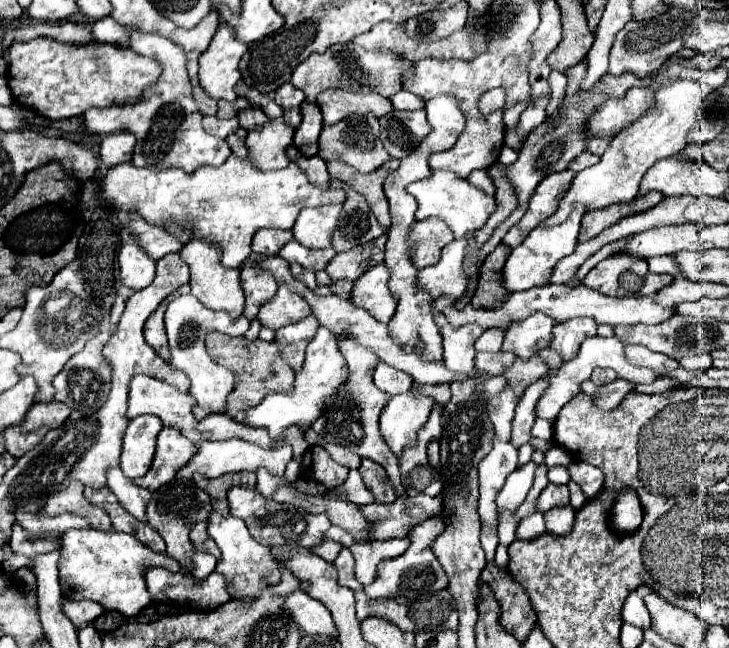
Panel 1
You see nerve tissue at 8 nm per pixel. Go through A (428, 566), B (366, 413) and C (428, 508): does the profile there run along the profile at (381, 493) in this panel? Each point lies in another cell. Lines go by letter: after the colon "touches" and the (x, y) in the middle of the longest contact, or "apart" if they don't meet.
A: apart
B: touches (385, 472)
C: touches (385, 503)

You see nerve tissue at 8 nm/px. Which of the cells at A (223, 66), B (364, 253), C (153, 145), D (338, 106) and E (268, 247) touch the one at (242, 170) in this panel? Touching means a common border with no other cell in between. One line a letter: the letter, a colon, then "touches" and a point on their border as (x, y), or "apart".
A: apart
B: apart
C: touches (179, 167)
D: apart
E: touches (262, 228)

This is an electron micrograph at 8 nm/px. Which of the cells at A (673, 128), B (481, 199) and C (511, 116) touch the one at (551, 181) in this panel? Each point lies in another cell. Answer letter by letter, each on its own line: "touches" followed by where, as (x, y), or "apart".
A: touches (560, 200)
B: apart
C: apart

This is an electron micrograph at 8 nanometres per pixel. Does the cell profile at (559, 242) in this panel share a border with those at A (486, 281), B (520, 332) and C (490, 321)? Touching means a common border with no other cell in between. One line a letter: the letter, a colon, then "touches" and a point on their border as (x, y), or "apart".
A: touches (502, 273)
B: apart
C: touches (529, 288)

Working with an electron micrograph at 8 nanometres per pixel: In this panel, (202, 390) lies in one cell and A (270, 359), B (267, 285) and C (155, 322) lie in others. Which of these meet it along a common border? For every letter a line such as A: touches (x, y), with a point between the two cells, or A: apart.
A: touches (225, 334)
B: touches (246, 317)
C: touches (166, 332)

